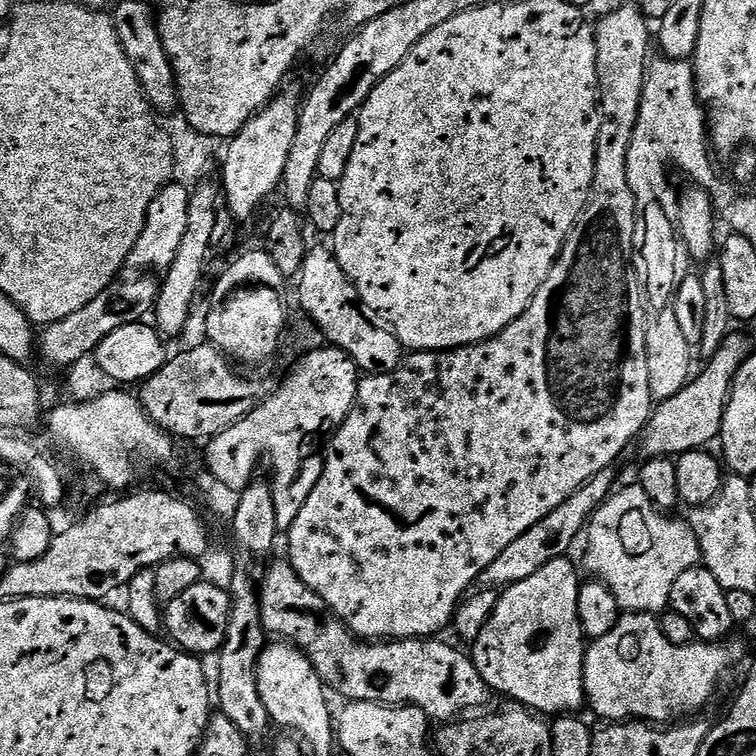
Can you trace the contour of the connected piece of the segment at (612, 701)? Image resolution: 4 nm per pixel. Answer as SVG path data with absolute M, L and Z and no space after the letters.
M629 612L621 615L620 621L614 626L614 630L610 630L610 634L606 634L606 638L598 638L587 645L584 653L584 694L587 703L590 708L592 704L593 710L601 716L601 721L604 722L672 722L677 718L688 718L693 714L703 713L700 711L715 698L716 691L719 690L720 683L724 680L724 675L744 656L742 645L728 643L732 642L693 642L686 646L674 646L674 642L670 642L670 638L666 638L666 634L662 634L659 619L655 615L647 612Z

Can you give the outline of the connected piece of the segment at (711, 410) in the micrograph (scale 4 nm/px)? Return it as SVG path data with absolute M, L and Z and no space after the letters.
M731 339L724 340L715 356L707 357L704 369L697 371L694 378L678 394L659 401L653 407L652 416L645 426L640 448L645 457L666 456L678 458L684 452L704 450L708 443L715 441L722 430L722 418L726 414L728 394L732 390L732 379L738 374L741 364L748 359L750 349L744 340L732 344Z

